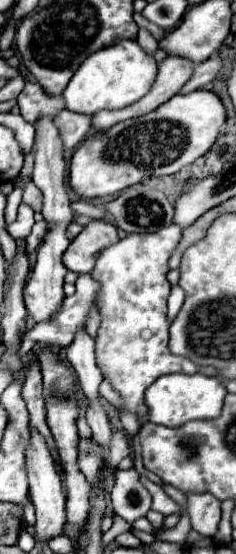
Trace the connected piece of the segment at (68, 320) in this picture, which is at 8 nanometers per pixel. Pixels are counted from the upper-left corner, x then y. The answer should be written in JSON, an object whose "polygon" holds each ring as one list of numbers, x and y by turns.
{"polygon":[[80,275,76,281,76,293,62,301,60,311,44,323,36,323,22,339,18,355,24,357,34,345,42,343,48,347,68,347,78,329,84,329,88,311,96,305,98,283,90,275]]}

